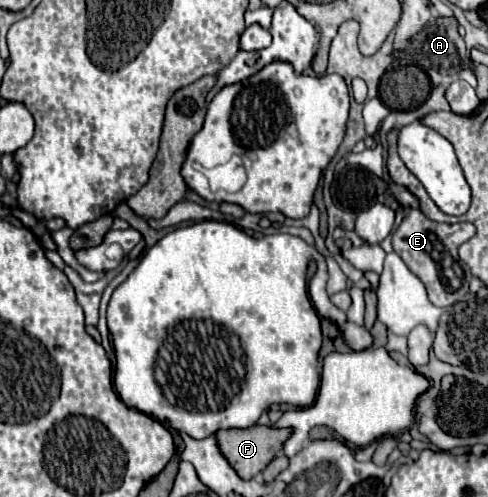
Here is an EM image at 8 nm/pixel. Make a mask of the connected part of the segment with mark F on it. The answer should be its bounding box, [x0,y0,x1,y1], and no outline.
[217,425,293,479]

